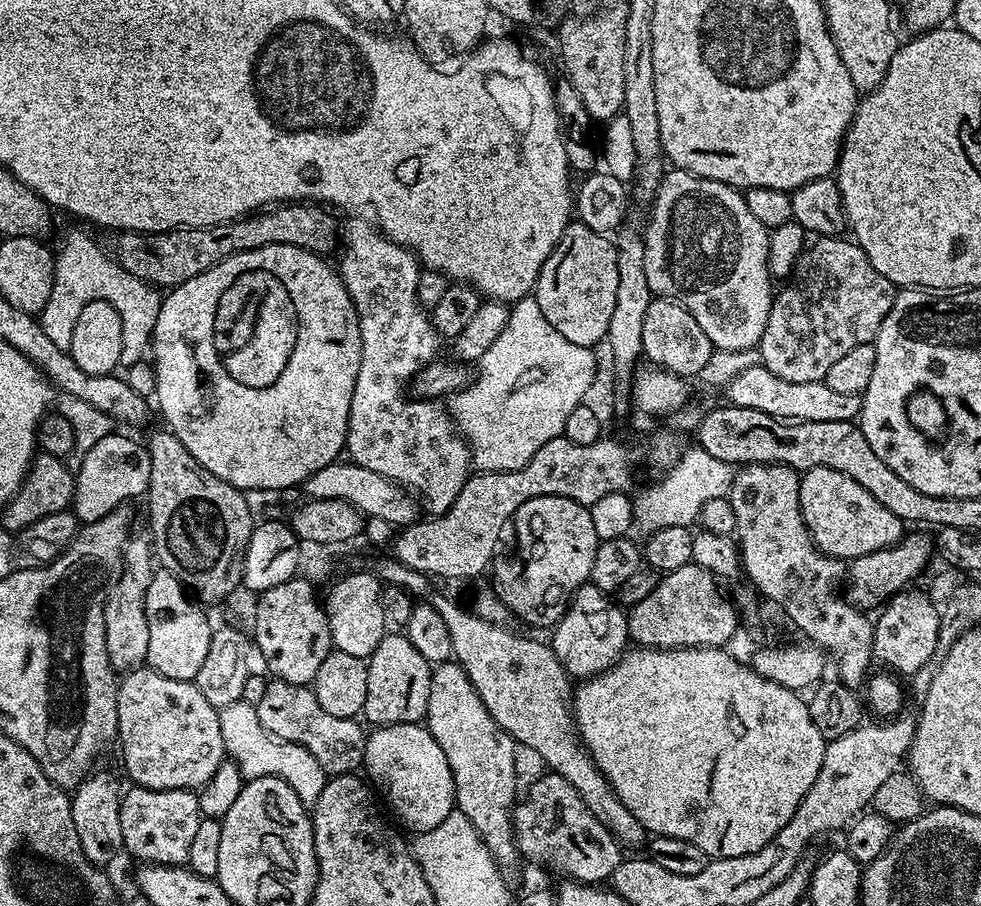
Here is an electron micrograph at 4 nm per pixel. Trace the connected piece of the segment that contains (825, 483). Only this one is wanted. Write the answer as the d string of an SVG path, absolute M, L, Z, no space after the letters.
M826 466L807 469L800 477L800 509L808 532L820 551L838 560L851 562L862 554L890 548L905 535L905 521L899 520L870 490L862 490L854 478Z

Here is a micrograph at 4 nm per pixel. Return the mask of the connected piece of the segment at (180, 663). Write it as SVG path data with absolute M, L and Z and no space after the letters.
M153 571L146 590L146 622L150 626L147 667L166 678L195 681L210 649L214 631L213 625L208 625L208 616L203 610L173 572Z

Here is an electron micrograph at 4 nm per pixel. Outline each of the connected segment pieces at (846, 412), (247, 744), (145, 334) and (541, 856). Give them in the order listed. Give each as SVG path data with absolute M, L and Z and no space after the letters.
M755 366L742 371L726 385L727 403L734 408L762 410L779 420L806 422L846 422L855 421L860 415L861 394L841 394L830 390L822 380L818 382L786 382L770 374L763 366Z
M243 699L219 709L219 713L225 753L236 763L245 781L277 776L287 782L290 790L298 794L304 805L311 806L318 802L318 794L322 794L329 777L324 768L318 766L318 758L314 758L310 750L270 734L262 726L262 722L258 722L256 705Z
M72 232L65 238L64 245L55 253L53 290L40 313L40 321L50 342L68 351L73 340L74 324L83 307L92 301L110 302L110 306L114 306L122 318L120 363L129 366L143 361L149 351L162 296L153 285L130 274L130 270L120 265L115 255L109 254L106 248L105 252L98 241L91 240L84 232Z
M547 774L541 780L536 780L528 788L528 793L523 793L522 799L513 807L512 825L516 831L516 845L521 857L525 861L533 860L536 864L545 864L556 872L561 872L561 877L575 880L581 884L599 885L607 881L614 869L620 865L622 849L618 841L612 837L610 830L594 818L594 814L580 797L580 792L566 782L566 778L555 774Z

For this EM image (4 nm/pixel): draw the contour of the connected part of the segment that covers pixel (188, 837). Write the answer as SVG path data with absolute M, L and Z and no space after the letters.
M132 786L129 789L120 797L124 852L137 856L144 864L187 865L190 845L202 819L197 793L186 788L150 790Z

